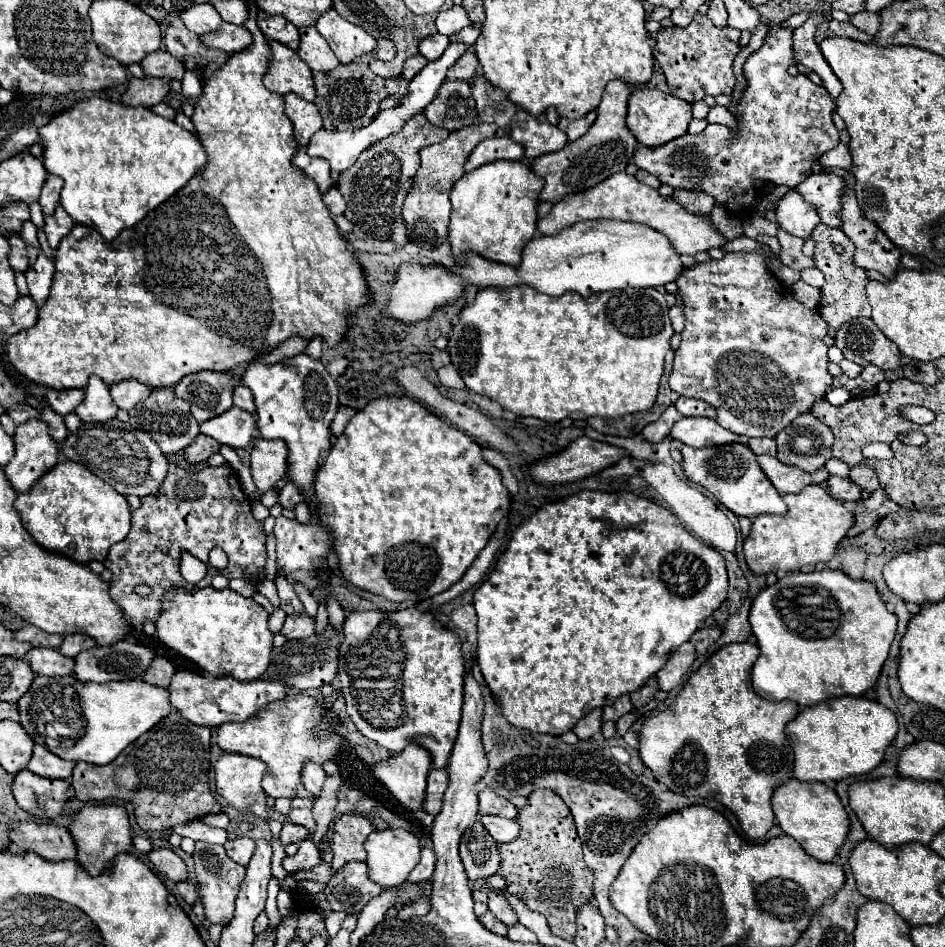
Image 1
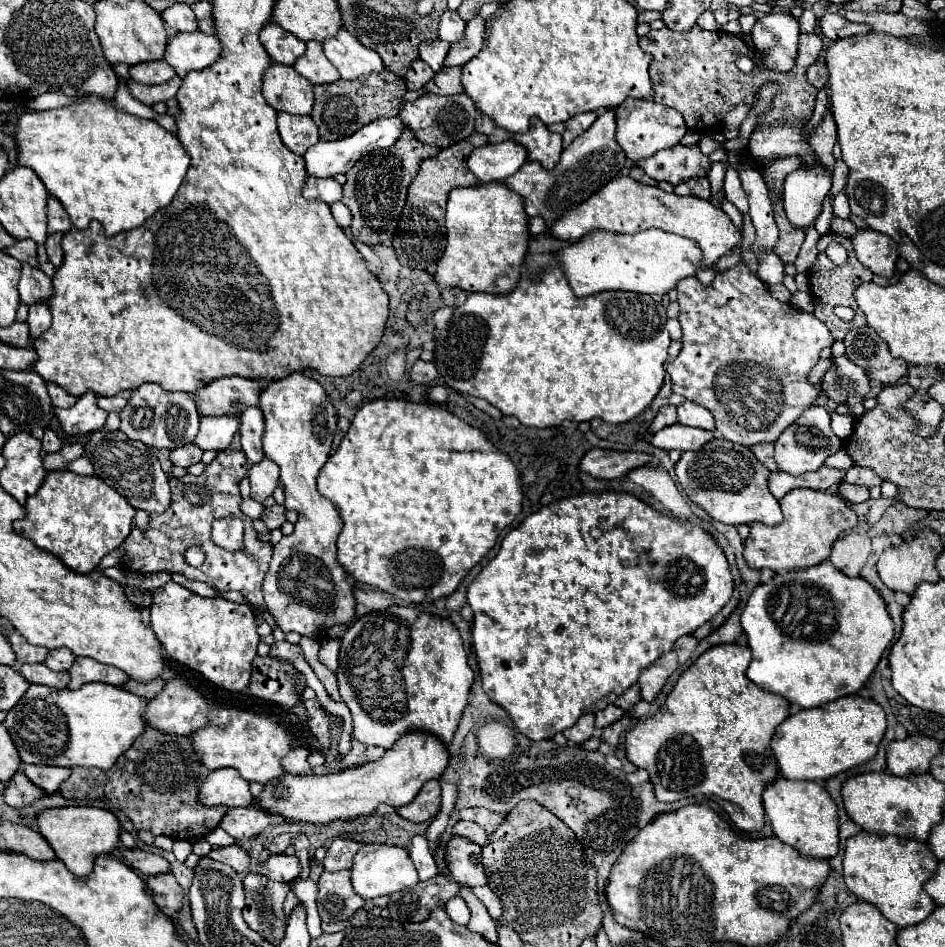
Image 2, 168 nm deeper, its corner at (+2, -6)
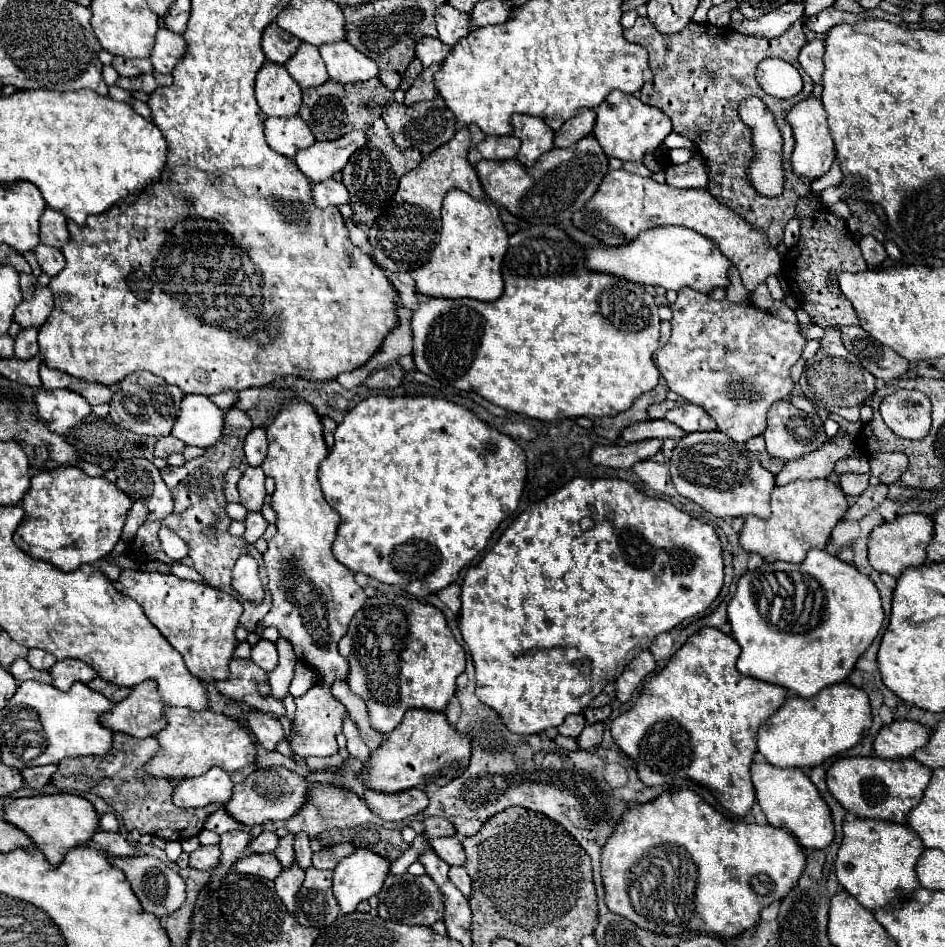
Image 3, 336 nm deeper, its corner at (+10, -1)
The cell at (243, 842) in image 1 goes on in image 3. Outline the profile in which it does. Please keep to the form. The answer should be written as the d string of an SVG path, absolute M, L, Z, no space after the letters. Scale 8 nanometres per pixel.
M200 846L190 854L190 866L196 870L210 870L220 860L220 848L218 846Z

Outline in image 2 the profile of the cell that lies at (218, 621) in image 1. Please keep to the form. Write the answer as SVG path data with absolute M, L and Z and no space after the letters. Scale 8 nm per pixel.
M170 581L164 587L154 591L154 603L150 605L150 617L152 617L152 631L156 633L156 639L160 641L168 657L202 673L210 683L226 691L242 691L248 687L250 673L252 673L252 659L256 657L256 647L260 643L260 635L256 631L258 619L248 603L232 603L222 597L210 597L210 599L200 597L192 593L190 589L184 589L182 585Z

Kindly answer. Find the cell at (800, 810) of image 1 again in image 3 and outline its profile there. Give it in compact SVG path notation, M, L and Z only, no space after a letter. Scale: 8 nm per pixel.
M754 762L750 774L756 788L756 800L766 814L768 824L776 828L786 828L808 850L822 850L832 842L834 824L830 818L830 810L818 794L816 786L800 768L776 768L768 762Z

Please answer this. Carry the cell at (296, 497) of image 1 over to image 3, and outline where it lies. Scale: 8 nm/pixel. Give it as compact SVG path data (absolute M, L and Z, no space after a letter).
M248 512L244 524L246 524L246 532L242 534L242 540L246 544L254 544L264 534L264 530L268 526L268 522L262 518L260 512Z

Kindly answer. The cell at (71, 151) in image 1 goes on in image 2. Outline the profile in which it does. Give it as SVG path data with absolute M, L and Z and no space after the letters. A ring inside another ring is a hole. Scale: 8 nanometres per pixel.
M94 95L78 105L24 113L18 119L16 143L20 151L18 163L36 171L48 193L64 205L72 225L76 229L86 229L88 223L96 219L106 235L140 227L158 209L170 205L190 167L190 157L184 153L176 135L168 133L156 121L122 113L114 109L110 101ZM110 115L114 115L114 143L102 143L102 135L106 135L106 119L110 119Z

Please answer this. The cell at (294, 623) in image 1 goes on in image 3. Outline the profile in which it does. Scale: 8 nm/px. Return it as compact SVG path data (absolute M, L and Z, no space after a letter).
M260 640L254 648L252 648L252 654L250 654L250 660L256 662L256 666L260 666L262 670L270 672L278 666L278 650L276 650L276 644L268 642L268 640Z

